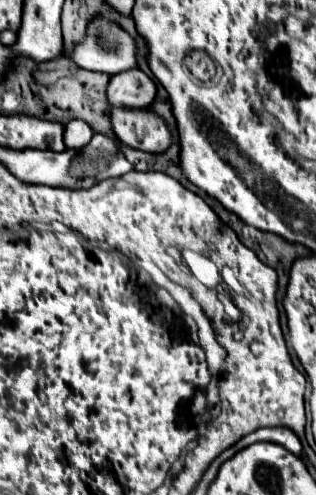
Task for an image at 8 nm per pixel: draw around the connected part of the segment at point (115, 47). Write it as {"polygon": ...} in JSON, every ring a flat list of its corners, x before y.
{"polygon":[[94,18,84,40,74,48,72,58,86,70,118,74,136,66,134,40,116,24]]}

